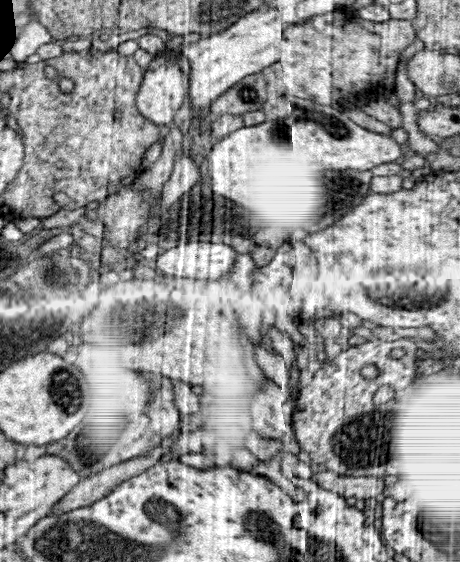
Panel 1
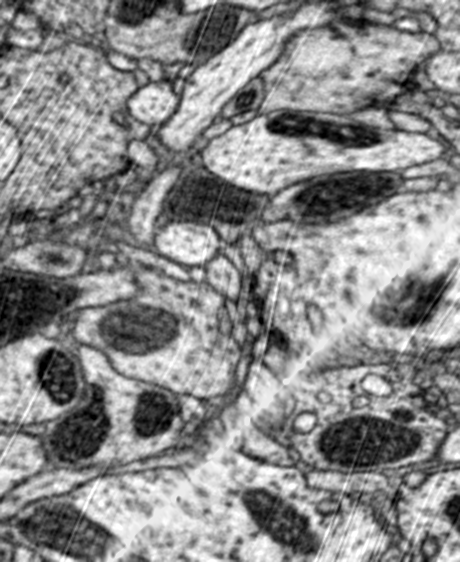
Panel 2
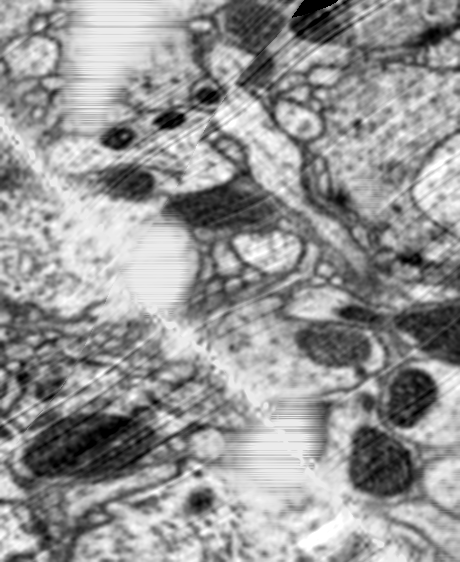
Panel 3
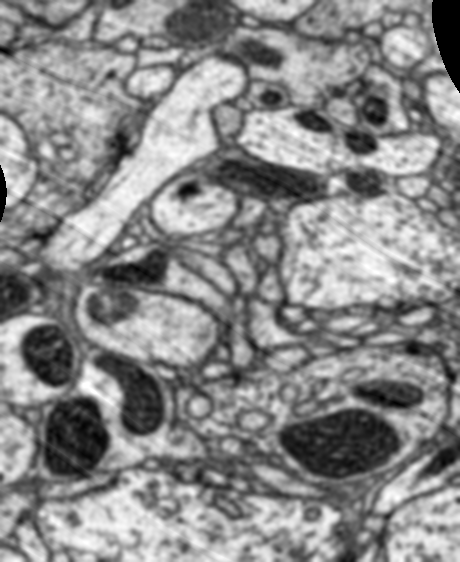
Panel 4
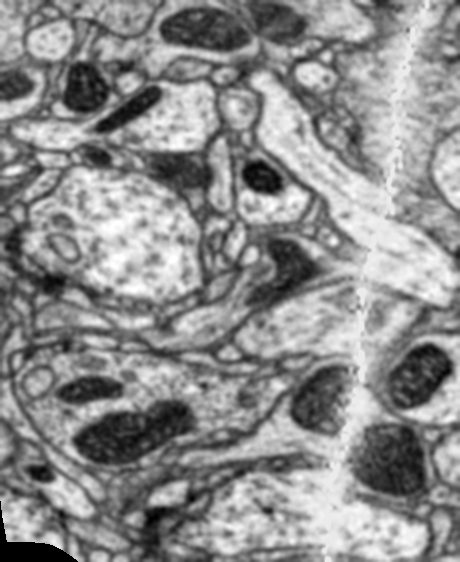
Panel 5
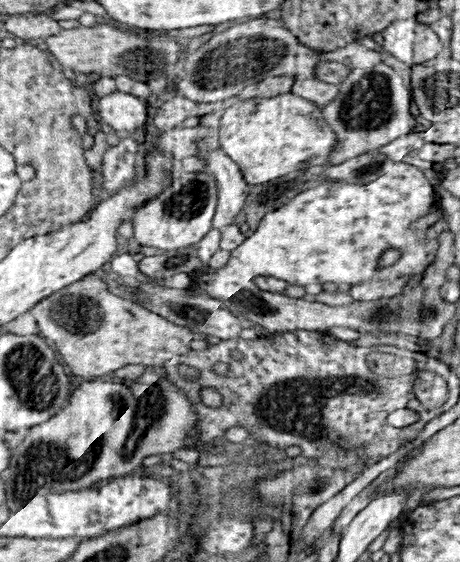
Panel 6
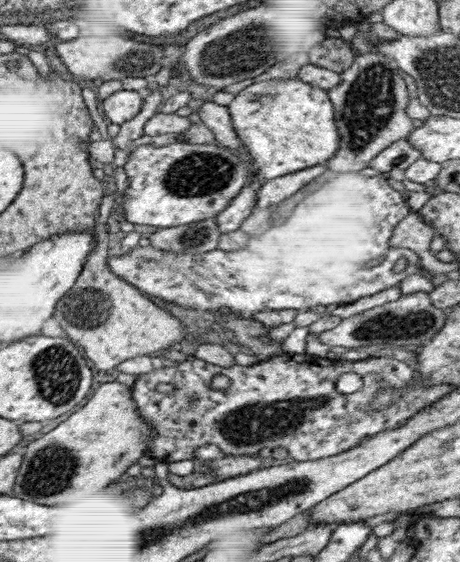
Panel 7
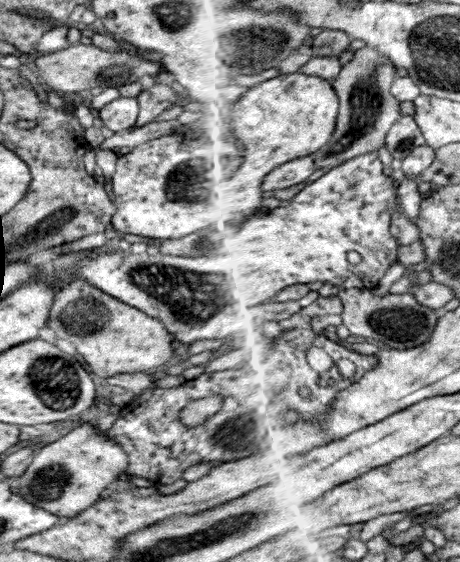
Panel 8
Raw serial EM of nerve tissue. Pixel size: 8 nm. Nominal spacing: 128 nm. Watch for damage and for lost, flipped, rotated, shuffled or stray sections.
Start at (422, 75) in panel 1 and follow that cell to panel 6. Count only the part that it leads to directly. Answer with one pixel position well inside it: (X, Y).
(410, 41)

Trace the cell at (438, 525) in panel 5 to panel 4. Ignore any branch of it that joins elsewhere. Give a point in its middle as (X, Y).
(28, 541)

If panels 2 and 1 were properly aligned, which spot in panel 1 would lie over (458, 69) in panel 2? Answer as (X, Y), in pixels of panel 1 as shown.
(438, 61)

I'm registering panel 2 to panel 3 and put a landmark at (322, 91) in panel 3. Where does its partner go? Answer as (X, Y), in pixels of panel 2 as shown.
(123, 77)

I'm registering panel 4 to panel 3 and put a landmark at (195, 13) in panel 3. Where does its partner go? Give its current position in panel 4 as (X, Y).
(272, 15)

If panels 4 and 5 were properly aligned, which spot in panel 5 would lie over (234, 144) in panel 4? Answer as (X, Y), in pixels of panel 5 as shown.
(230, 134)

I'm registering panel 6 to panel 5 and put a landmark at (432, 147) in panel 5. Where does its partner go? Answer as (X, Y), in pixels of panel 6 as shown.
(8, 150)

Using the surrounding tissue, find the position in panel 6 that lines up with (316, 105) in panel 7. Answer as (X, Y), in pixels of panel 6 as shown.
(303, 113)

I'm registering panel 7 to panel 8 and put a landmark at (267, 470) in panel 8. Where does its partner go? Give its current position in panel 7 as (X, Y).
(246, 466)

